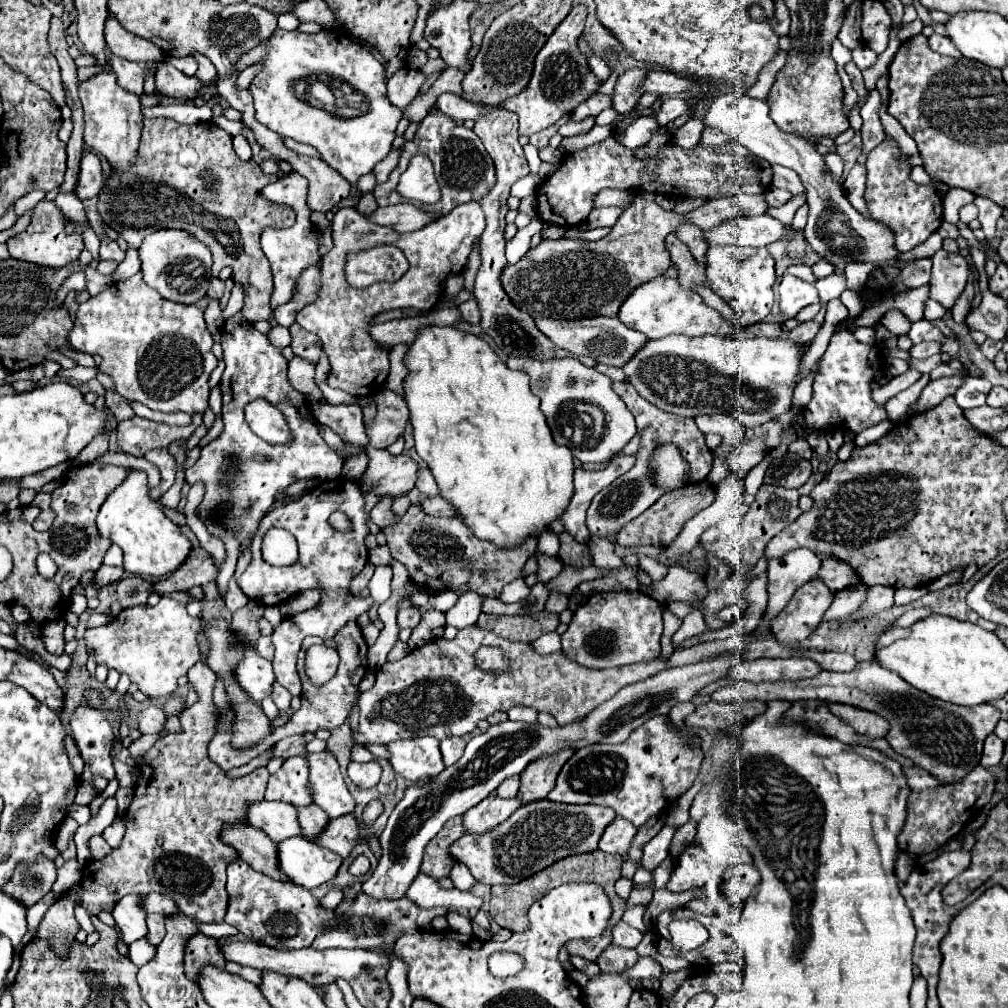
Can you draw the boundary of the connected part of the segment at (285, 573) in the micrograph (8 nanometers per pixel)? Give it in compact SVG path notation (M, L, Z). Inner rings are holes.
M337 478L333 482L321 482L313 490L309 490L307 496L301 496L293 502L283 502L287 498L287 490L277 492L273 510L263 518L257 536L251 544L251 564L239 578L239 586L245 596L259 600L263 604L279 604L293 594L309 588L321 588L321 604L317 608L305 610L293 618L287 618L285 624L279 624L277 630L273 630L273 644L275 644L275 658L273 658L273 672L277 676L277 682L285 686L293 696L301 694L301 682L295 670L297 664L297 652L301 648L301 642L305 636L321 636L321 638L333 638L335 632L349 620L357 620L363 612L367 612L373 604L373 600L359 600L349 594L347 586L349 580L363 570L367 564L367 548L365 548L365 536L369 534L367 516L363 512L363 494L359 490L359 484L347 478ZM341 510L345 512L353 522L353 532L341 534L333 532L329 528L329 516L331 512ZM269 528L285 528L289 530L299 544L299 562L295 562L289 568L277 568L261 560L261 542Z

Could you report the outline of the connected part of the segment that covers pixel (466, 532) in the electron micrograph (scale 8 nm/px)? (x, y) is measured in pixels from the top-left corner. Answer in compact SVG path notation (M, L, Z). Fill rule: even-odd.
M411 504L401 520L395 526L383 528L383 532L391 556L405 564L409 576L431 594L467 586L469 590L475 590L483 596L499 596L503 586L523 576L527 558L537 550L537 538L533 536L515 548L495 548L495 544L489 544L489 540L479 540L473 536L471 528L465 524L465 520L461 520L461 516L427 516L419 504ZM465 560L473 560L473 566L465 568Z

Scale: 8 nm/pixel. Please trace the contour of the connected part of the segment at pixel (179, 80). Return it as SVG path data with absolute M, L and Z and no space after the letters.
M163 62L157 66L157 74L155 74L155 84L157 90L169 98L195 98L197 90L203 86L195 76L185 76L183 72L179 72L175 66L171 66L169 62Z

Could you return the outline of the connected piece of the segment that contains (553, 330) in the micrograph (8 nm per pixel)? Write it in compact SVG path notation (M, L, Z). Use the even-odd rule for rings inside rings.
M595 316L595 318L583 318L583 320L555 320L555 318L537 318L537 328L551 338L557 346L573 352L575 356L591 356L597 362L603 362L607 366L623 366L631 356L647 342L647 338L631 328L627 328L619 318L609 316Z

